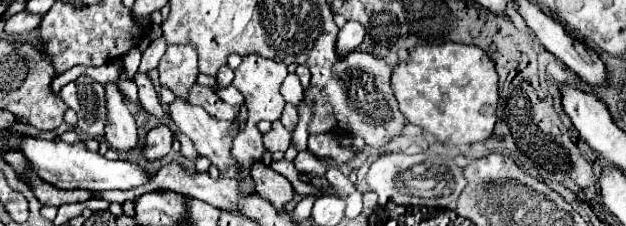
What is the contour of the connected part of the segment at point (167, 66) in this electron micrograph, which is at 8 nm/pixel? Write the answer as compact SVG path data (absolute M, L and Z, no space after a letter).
M169 45L165 59L159 63L159 83L187 101L197 75L197 51L191 45Z

